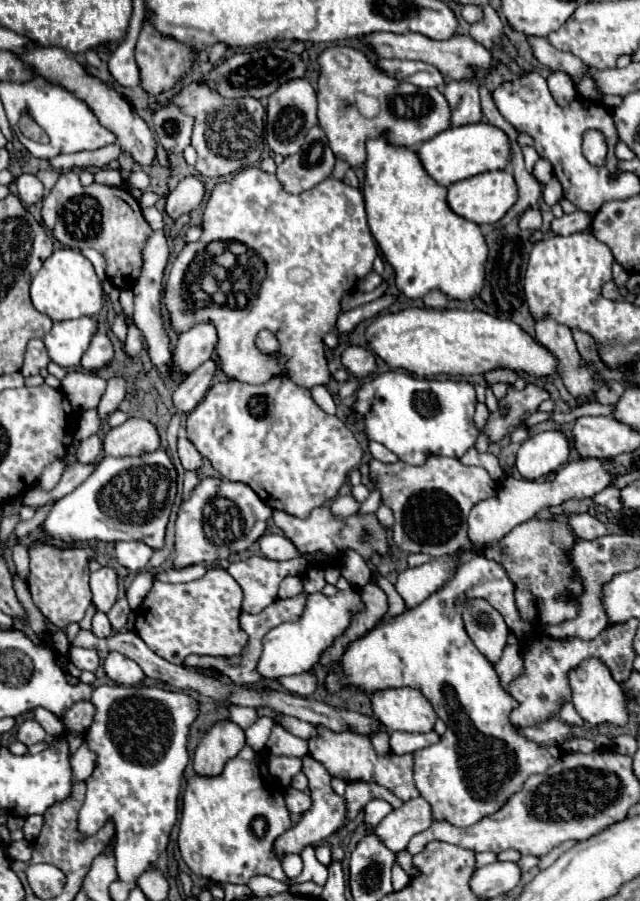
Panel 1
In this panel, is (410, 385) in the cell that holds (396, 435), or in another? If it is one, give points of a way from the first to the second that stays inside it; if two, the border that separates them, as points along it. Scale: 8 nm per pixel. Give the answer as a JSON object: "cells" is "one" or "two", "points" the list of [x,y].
{"cells":"one","points":[[393,434]]}

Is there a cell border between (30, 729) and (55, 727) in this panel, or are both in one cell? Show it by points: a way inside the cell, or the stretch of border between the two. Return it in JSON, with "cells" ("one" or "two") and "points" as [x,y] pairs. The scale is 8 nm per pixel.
{"cells":"two","points":[[31,715],[42,725],[42,728],[44,728],[46,734],[48,734],[50,738]]}

